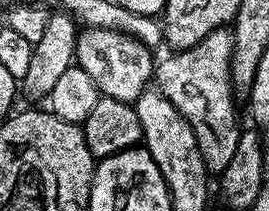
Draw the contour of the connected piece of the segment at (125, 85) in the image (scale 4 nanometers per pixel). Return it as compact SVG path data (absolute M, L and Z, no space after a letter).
M84 28L75 41L75 61L97 83L100 94L128 103L134 103L152 84L156 58L151 53L140 41L112 29Z

